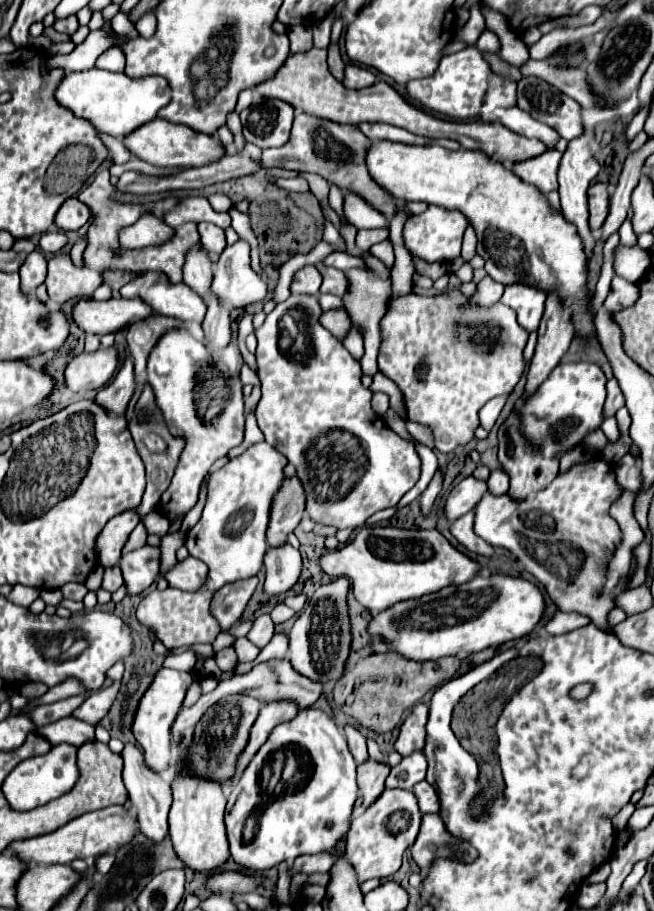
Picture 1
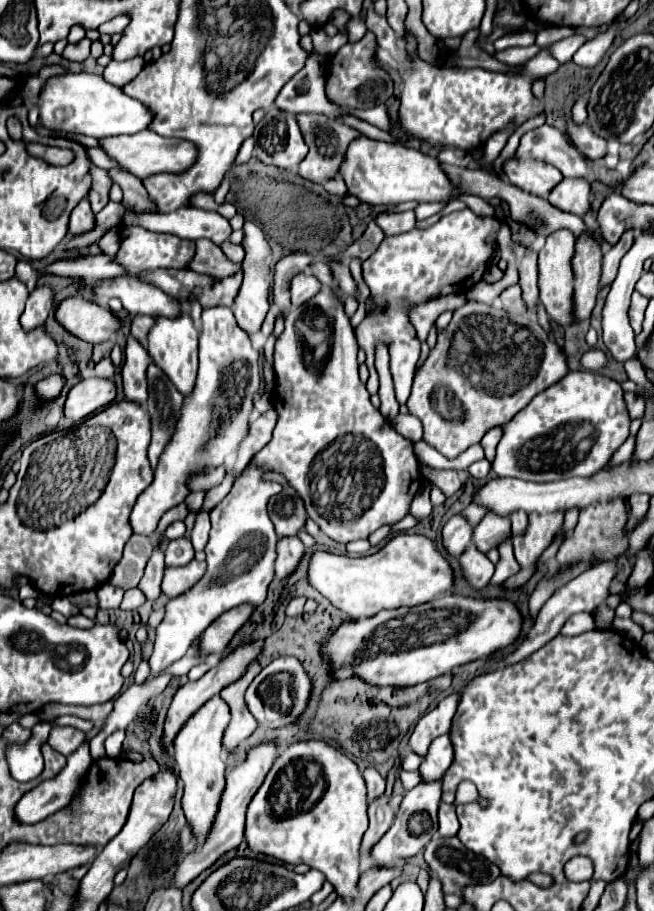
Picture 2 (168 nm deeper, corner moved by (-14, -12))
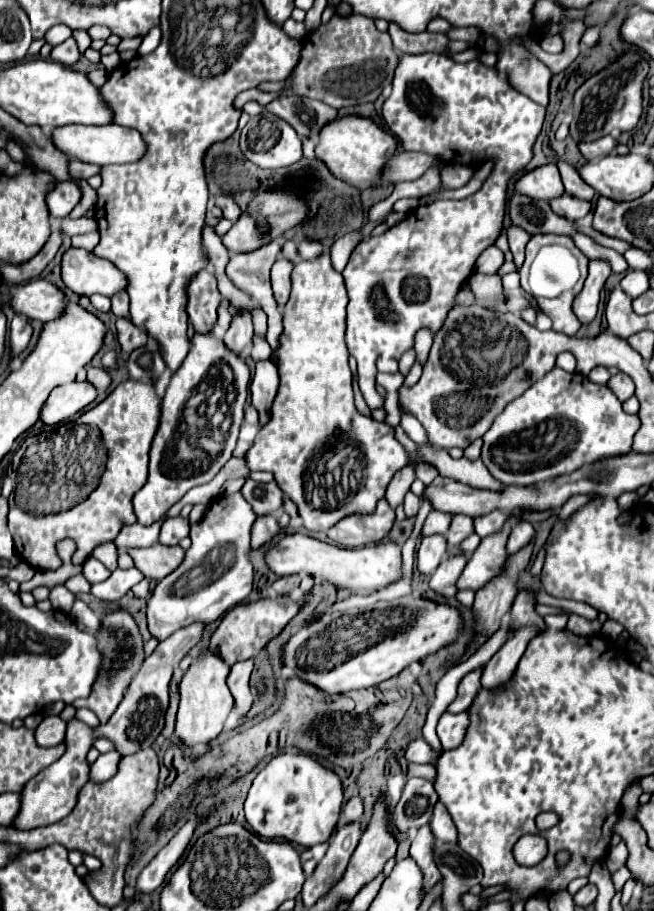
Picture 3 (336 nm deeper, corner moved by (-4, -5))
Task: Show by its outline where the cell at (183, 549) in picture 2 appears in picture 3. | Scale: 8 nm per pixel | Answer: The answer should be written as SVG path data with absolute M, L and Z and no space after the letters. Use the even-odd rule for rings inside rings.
M169 517L161 525L159 543L163 543L163 545L177 545L187 535L189 535L189 519L187 517Z

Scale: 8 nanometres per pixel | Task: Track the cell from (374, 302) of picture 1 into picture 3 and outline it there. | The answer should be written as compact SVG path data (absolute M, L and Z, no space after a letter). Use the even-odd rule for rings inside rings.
M299 241L297 243L297 253L299 259L315 259L317 255L323 253L323 245L319 241Z

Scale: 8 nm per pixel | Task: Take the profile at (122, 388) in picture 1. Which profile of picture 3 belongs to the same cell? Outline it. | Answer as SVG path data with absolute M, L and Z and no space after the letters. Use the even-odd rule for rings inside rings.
M117 319L117 339L121 345L121 355L123 359L127 359L127 355L137 349L137 345L145 345L145 341L149 339L149 335L145 333L145 329L137 327L131 323L131 319Z

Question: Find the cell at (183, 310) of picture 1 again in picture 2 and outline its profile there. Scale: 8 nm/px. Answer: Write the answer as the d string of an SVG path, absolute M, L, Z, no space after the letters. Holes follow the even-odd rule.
M121 276L121 280L111 280L111 282L91 282L95 286L97 298L119 298L123 308L129 314L147 314L153 318L175 318L185 312L183 304L165 294L163 290L143 284L137 278L131 276Z

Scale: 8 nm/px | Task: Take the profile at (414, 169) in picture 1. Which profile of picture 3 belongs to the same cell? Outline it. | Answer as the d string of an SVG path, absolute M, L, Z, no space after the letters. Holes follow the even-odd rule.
M343 115L337 117L335 121L329 121L321 129L315 155L329 167L333 175L351 181L351 185L361 187L363 183L383 183L379 181L381 165L385 165L385 161L395 153L395 149L397 139L385 133L381 127L377 127L375 121L359 115Z

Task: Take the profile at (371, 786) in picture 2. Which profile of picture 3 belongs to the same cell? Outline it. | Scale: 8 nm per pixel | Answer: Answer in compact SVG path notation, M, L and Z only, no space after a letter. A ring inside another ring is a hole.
M353 797L353 799L345 805L345 809L343 809L343 819L345 819L345 823L355 823L361 815L363 815L361 797Z

